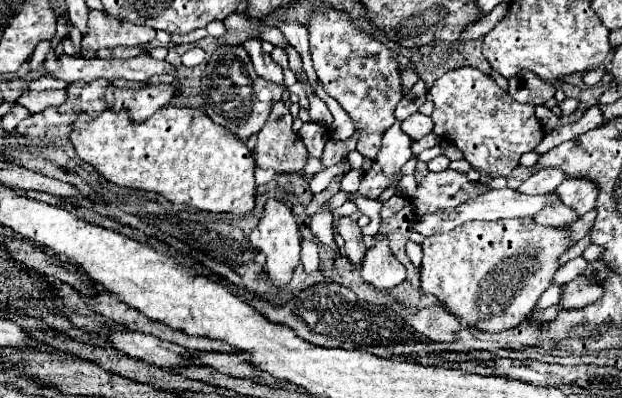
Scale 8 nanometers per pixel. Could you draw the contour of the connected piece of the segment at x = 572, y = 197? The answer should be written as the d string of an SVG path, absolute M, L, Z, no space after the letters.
M565 179L555 189L561 203L571 207L577 213L577 217L583 217L587 211L591 211L595 207L597 191L599 191L597 185L587 179Z

